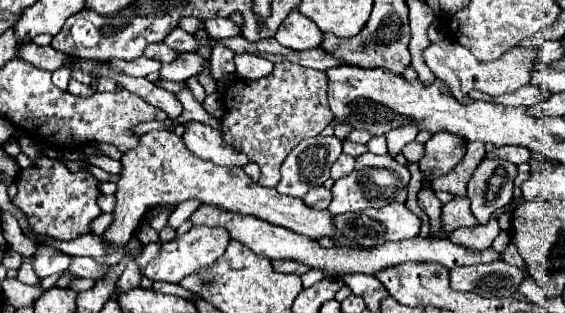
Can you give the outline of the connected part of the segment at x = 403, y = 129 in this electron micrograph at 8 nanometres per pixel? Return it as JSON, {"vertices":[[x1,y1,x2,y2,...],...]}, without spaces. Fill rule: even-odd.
{"vertices":[[409,122,405,126,399,126,395,130,391,130,387,134,387,146,389,146,389,154,397,156,405,144,409,144,411,140,415,140,415,136,419,134,419,124,417,122]]}

